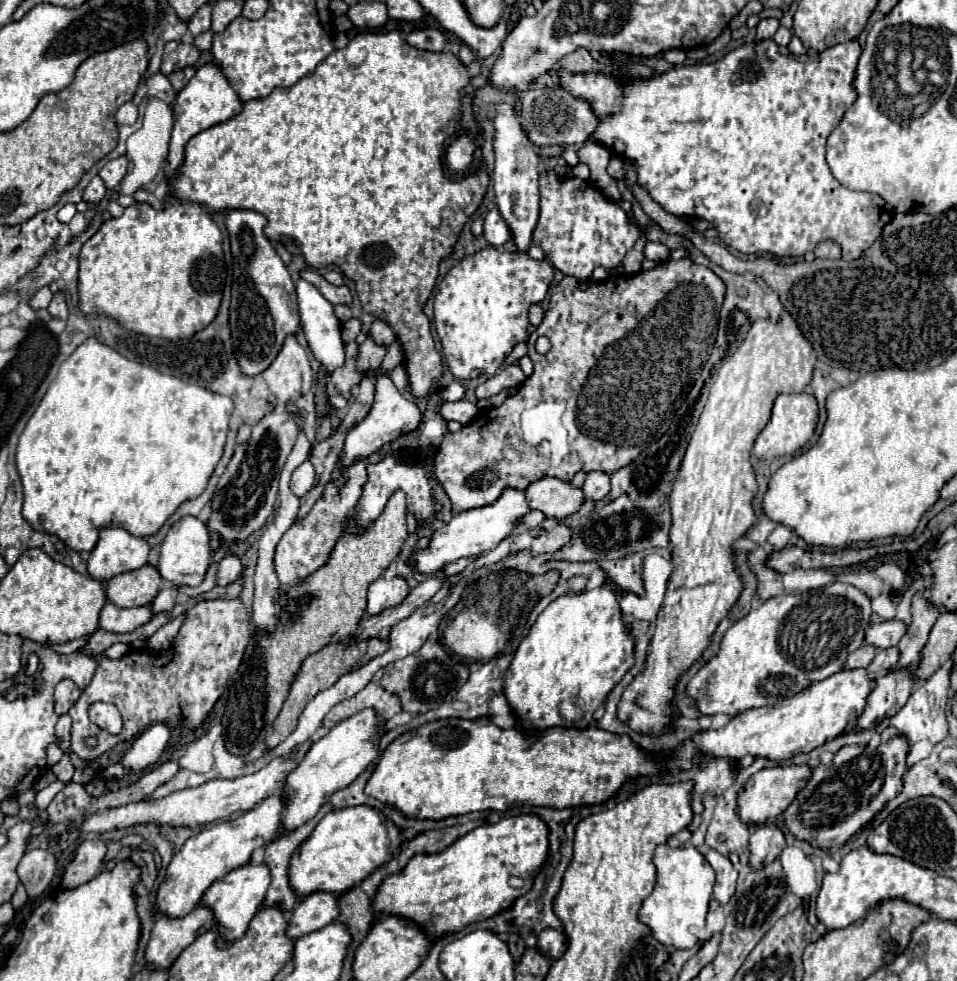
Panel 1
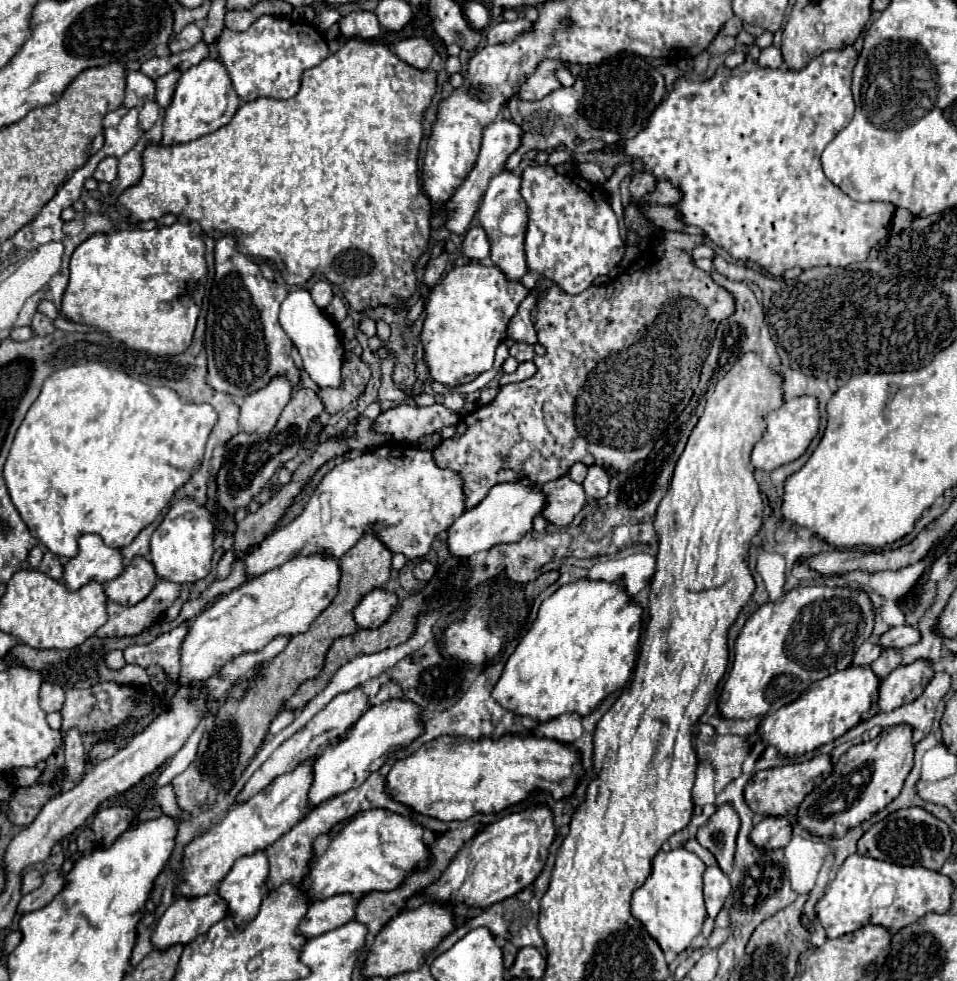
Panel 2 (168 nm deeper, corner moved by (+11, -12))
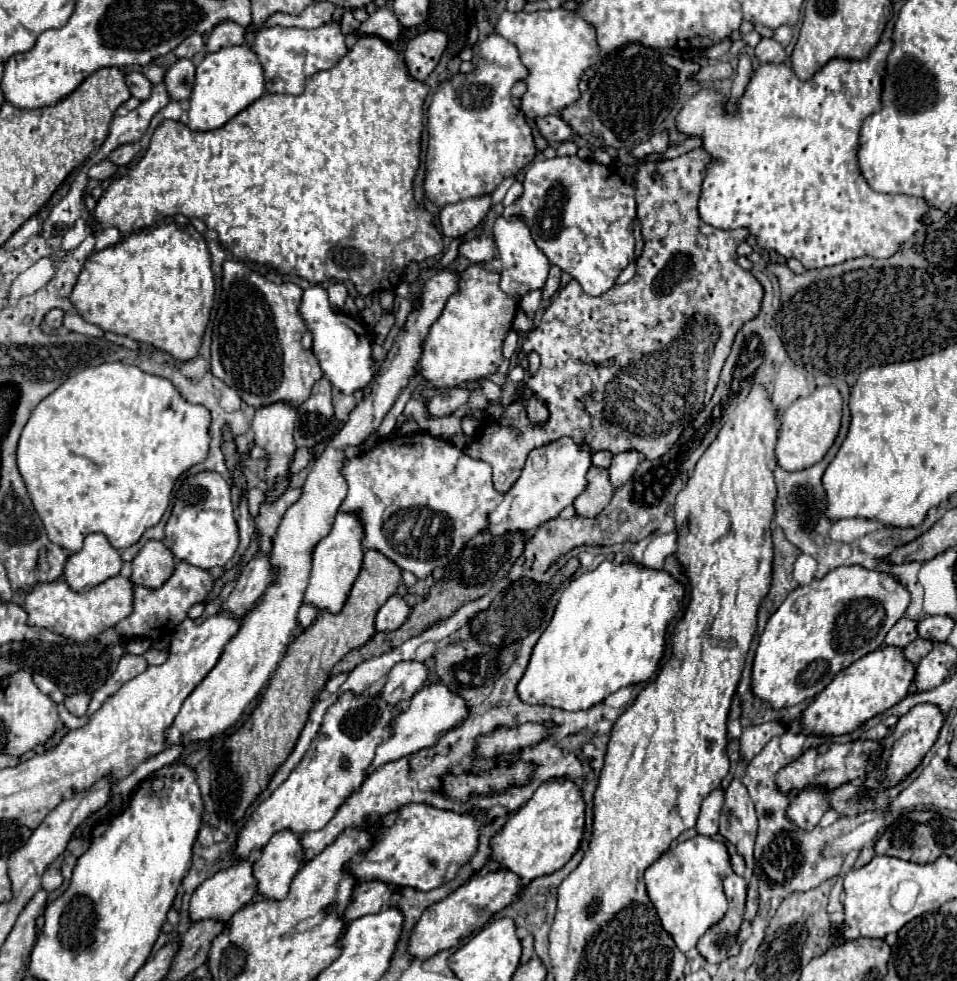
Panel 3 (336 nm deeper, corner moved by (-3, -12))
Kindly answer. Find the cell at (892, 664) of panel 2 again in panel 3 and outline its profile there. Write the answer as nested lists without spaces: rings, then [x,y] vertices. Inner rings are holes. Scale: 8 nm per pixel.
[[[917,638],[915,642],[911,642],[911,644],[903,650],[903,654],[905,654],[905,658],[907,658],[911,664],[917,664],[917,662],[919,662],[923,656],[927,656],[931,650],[933,650],[933,642]]]

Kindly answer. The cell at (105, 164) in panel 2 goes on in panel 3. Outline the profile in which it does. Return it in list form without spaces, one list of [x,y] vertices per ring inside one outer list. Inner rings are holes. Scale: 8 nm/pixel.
[[[125,144],[125,146],[117,148],[117,150],[113,150],[111,156],[109,156],[109,160],[115,166],[129,166],[133,162],[133,158],[135,158],[135,150],[133,150],[131,144]]]

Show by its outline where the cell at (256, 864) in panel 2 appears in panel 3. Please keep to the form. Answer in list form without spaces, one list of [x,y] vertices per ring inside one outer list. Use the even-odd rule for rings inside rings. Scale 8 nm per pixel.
[[[289,830],[277,832],[263,848],[261,858],[253,862],[257,892],[269,900],[283,900],[289,892],[293,876],[299,872],[303,862],[299,836]]]

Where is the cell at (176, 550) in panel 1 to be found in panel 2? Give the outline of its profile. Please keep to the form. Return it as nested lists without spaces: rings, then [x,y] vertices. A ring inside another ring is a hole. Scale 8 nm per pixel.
[[[193,498],[177,500],[151,536],[151,562],[155,566],[157,576],[179,584],[197,582],[205,578],[211,570],[211,558],[215,552],[213,536],[215,526],[211,522],[211,512],[205,506],[197,504]]]

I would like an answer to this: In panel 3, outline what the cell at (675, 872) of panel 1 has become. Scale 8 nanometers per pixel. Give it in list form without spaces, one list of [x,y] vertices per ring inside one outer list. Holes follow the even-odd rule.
[[[695,836],[681,844],[673,844],[651,868],[645,872],[647,894],[659,914],[663,928],[673,936],[677,948],[687,952],[697,946],[699,938],[727,914],[727,898],[723,896],[721,880],[731,874],[729,854],[725,844],[709,836]]]

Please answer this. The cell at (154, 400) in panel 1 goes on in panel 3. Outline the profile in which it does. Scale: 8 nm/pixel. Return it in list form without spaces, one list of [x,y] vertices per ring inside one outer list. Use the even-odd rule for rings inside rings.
[[[109,362],[109,364],[101,364],[101,366],[91,366],[85,368],[73,376],[69,376],[53,394],[49,394],[47,398],[41,400],[41,404],[35,408],[35,412],[31,414],[27,426],[23,428],[21,440],[19,440],[19,450],[17,450],[17,466],[19,472],[25,480],[27,492],[31,496],[33,508],[39,514],[41,522],[45,524],[47,536],[53,544],[61,546],[67,552],[79,552],[83,548],[83,540],[87,534],[101,533],[105,534],[111,542],[113,548],[117,550],[125,550],[129,546],[133,546],[145,530],[149,530],[151,526],[155,526],[161,516],[165,514],[169,500],[171,500],[171,490],[175,480],[187,472],[193,464],[199,464],[203,460],[207,460],[209,454],[209,444],[211,444],[211,436],[209,436],[209,426],[211,426],[211,412],[205,406],[199,404],[189,404],[179,390],[171,384],[171,380],[167,378],[159,378],[159,376],[151,376],[141,372],[137,366],[131,364],[123,364],[123,362]]]

